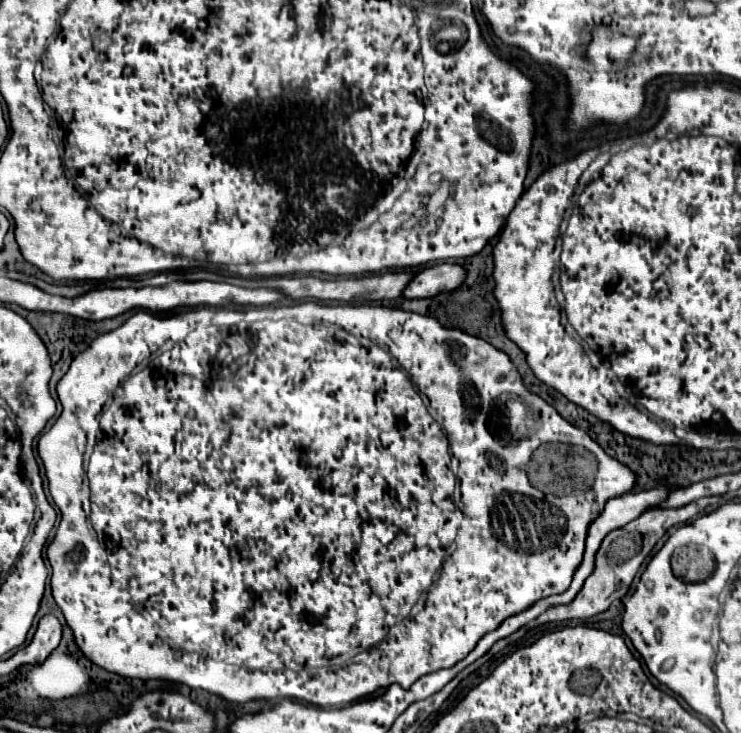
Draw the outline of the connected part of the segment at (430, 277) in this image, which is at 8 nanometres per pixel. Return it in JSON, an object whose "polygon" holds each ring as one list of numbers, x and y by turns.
{"polygon":[[442,263,422,269,406,287,404,297,428,299,440,293,452,293,464,285,464,267,454,263]]}

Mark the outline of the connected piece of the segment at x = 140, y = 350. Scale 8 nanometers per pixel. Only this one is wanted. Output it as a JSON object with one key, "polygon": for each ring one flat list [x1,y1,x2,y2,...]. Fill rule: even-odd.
{"polygon":[[304,301,304,303,298,303,298,305,280,305,280,307,278,305,270,305,270,307,250,307,250,309,198,307,198,309,186,309,182,313,174,313,174,315,156,315,156,313,150,313,150,311,138,311,124,325,120,325,118,329,96,337,90,343,90,347,86,351,82,351,72,361,68,373,58,381,56,393,58,393,58,399,62,403,62,413,56,419,56,423,52,425,52,429,40,437,40,441,38,441,38,455,40,455,40,459,44,463,44,469,46,469,50,495,52,495,54,503,58,505,58,509,62,513,62,521,58,525,56,537,48,545,48,561,52,565,52,597,54,597,56,605,60,607,60,611,62,611,68,627,72,629,76,645,86,655,86,659,90,659,94,665,98,665,98,667,102,667,102,669,106,669,110,673,118,673,122,677,142,679,142,681,160,679,160,681,172,683,172,685,180,683,180,685,186,685,190,689,202,689,202,691,214,693,214,695,218,695,218,697,222,697,226,701,234,701,234,703,248,703,248,701,258,701,258,699,266,699,266,701,294,699,294,701,308,703,308,705,318,705,318,707,344,707,344,705,350,705,350,703,354,703,354,701,358,701,362,697,368,697,368,695,372,695,372,693,376,693,380,689,386,689,392,683,398,683,404,689,408,689,420,677,424,677,424,675,428,675,432,671,450,669,452,665,456,665,458,661,462,661,476,647,476,643,480,641,480,637,484,637,486,633,498,629,498,625,502,625,504,619,508,619,508,617,512,617,516,613,522,613,524,609,528,609,530,605,534,605,536,601,540,601,544,597,564,593,564,589,568,589,568,585,572,583,572,577,574,577,576,569,580,567,580,561,584,559,584,541,588,537,588,525,592,525,592,521,596,517,600,517,600,509,604,509,604,505,606,505,608,499,626,495,626,493,634,491,634,487,638,485,638,475,632,469,628,469,628,465,616,461,614,457,608,457,608,453,596,441,592,441,588,437,588,433,580,431,576,425,572,425,570,421,562,419,560,413,550,403,546,403,536,393,532,393,530,389,526,389,524,383,522,383,522,377,520,377,518,369,512,365,510,357,504,351,500,351,494,345,490,345,488,341,484,341,480,337,472,337,472,335,468,335,468,333,464,333,460,329,448,329,436,317,408,313,408,311,402,311,402,309,382,307,382,305,324,305,324,303,318,303,318,301],[502,393,516,393,528,407,532,407,532,411,540,413,538,421,536,421,538,425,536,425,534,433,530,433,530,435,510,435,508,439,502,439,502,441,490,435,488,425,486,425,490,403,492,403,492,399,500,397],[444,433,450,439,452,455,460,461,458,479,460,479,462,499,460,499,458,507,454,503,454,487,456,487,458,479,456,479,456,475,450,469,452,457,448,453,448,439,446,439],[392,445,394,445,392,453,380,453,382,449,388,449],[506,445,514,447,514,457,506,455],[520,457,532,457,530,463,528,463,528,477,530,479,524,479,524,459,520,459],[85,473,88,481,90,481,90,489,83,483],[116,491,122,491,122,497,116,497],[452,543,456,543,456,551,450,557,446,557,448,547],[220,665,240,665,240,669,220,669]]}

